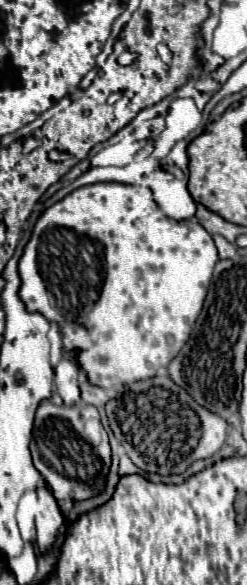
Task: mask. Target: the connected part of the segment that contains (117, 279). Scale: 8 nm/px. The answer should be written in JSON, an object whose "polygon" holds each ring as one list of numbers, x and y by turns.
{"polygon":[[102,182,102,184,82,186,42,212,42,216,34,226,32,238,26,244,24,254,18,262,18,272,22,278,22,288,18,294,22,296,22,302,26,304,26,308,30,308,30,312,42,312,48,320,54,320,62,328,64,350,80,350,76,362,80,364,80,370,88,376,90,384,96,384,100,388,112,388,118,384,132,384,138,380,152,378,158,368,166,368,170,360,180,352,180,348,190,338,192,326,196,324,196,318,202,310,216,262,218,262,218,252,212,236,194,218,176,222,164,216,164,212,154,202,150,188,118,184,118,182]]}

